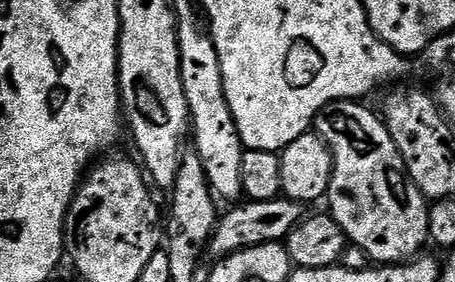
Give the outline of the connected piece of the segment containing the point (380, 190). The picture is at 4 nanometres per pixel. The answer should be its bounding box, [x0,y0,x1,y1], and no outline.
[313,101,429,266]

